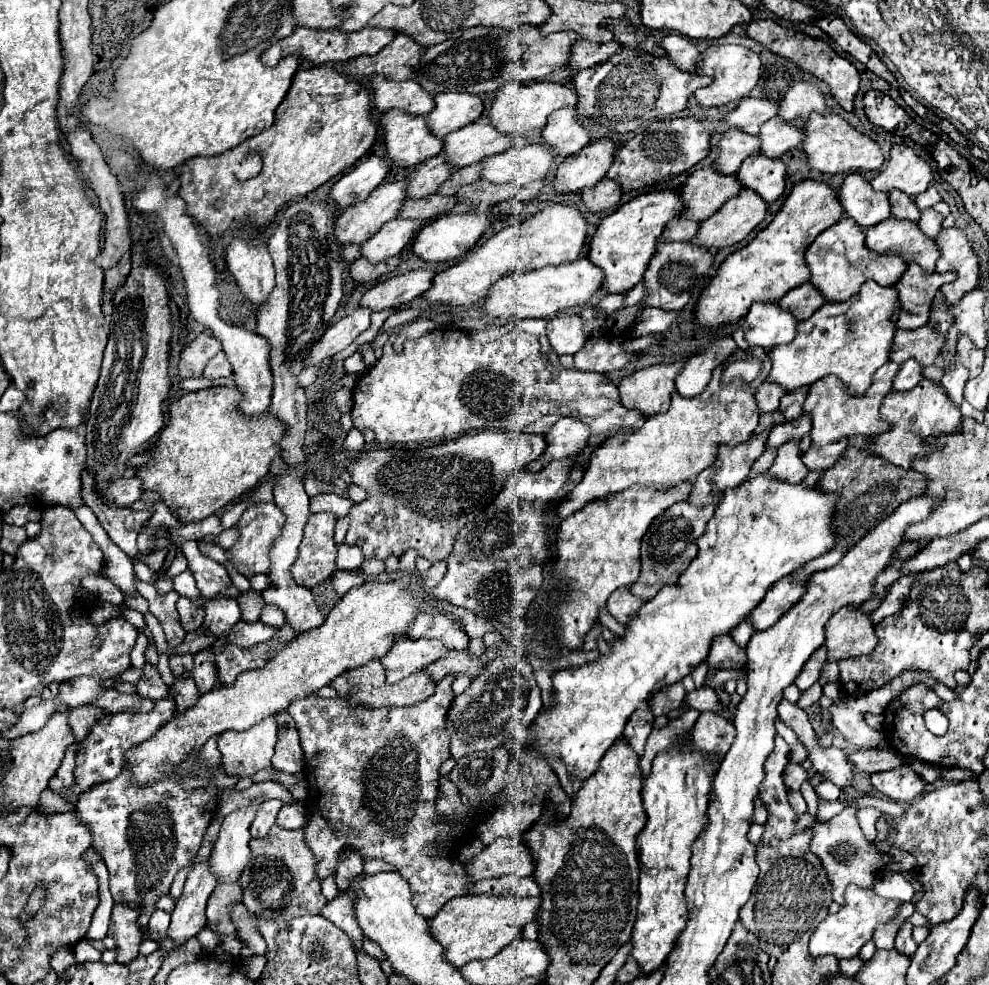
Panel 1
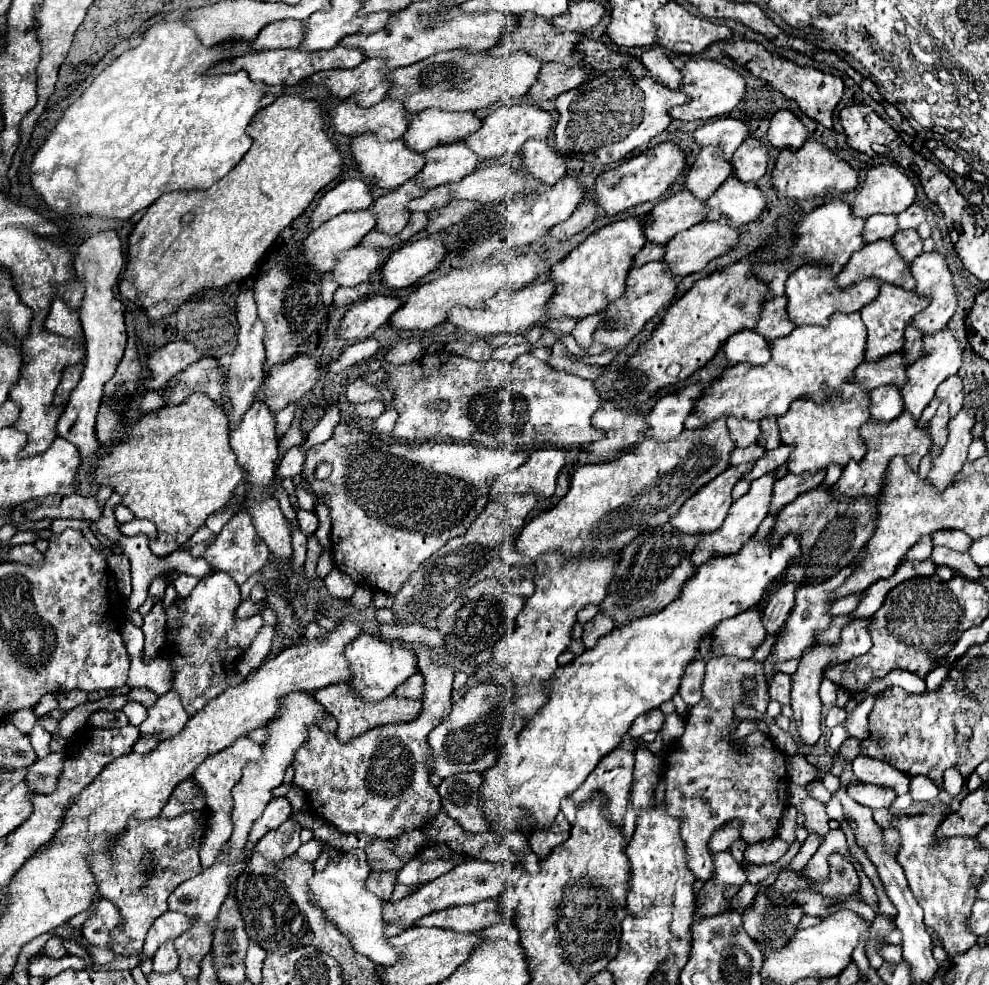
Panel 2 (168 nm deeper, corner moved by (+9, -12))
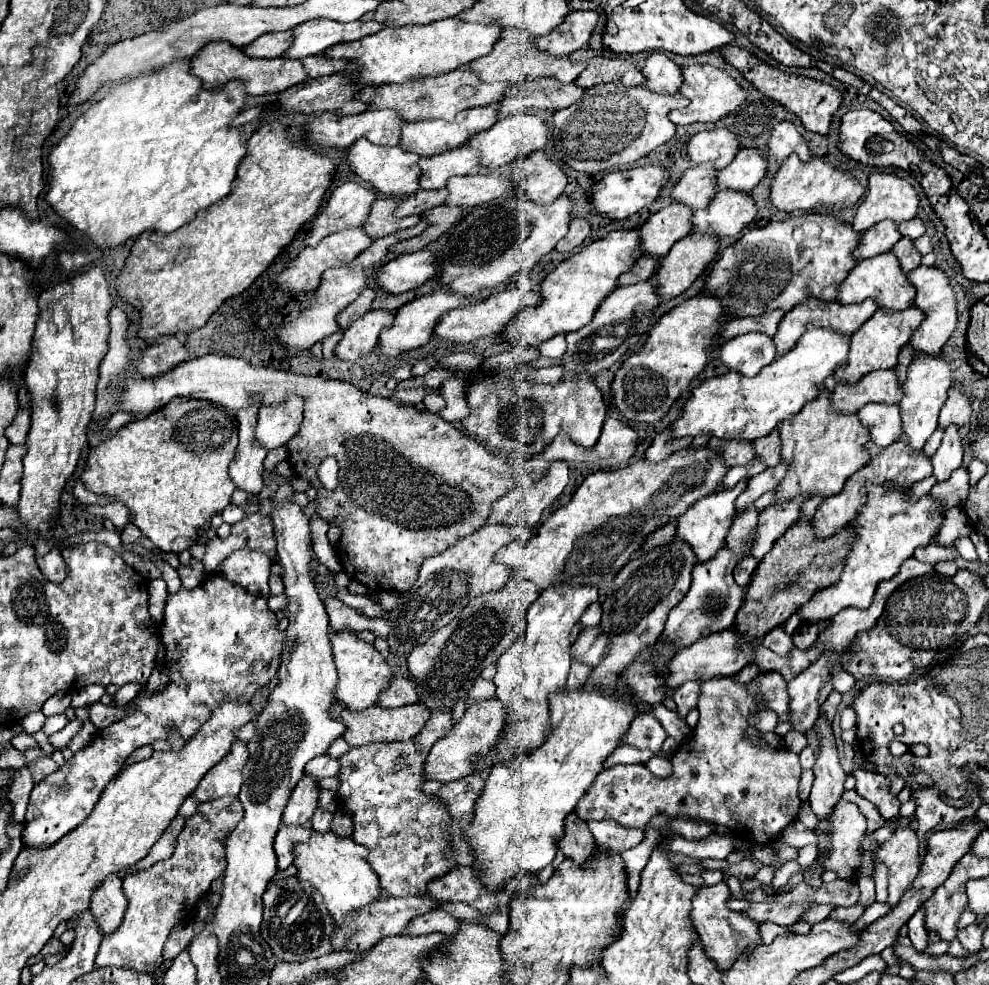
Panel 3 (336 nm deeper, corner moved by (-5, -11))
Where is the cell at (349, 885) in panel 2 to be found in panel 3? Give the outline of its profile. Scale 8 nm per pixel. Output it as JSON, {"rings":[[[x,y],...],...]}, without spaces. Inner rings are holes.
{"rings":[[[313,831],[311,839],[307,839],[307,843],[295,843],[293,851],[293,865],[297,867],[295,877],[309,881],[323,895],[323,903],[337,925],[343,923],[347,913],[373,903],[381,893],[379,877],[375,871],[371,871],[371,865],[367,863],[367,847],[357,845],[349,837],[339,837],[333,831]]]}

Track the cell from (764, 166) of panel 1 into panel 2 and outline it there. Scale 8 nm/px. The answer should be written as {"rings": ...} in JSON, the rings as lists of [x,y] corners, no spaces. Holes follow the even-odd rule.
{"rings":[[[729,176],[705,204],[711,208],[709,220],[727,216],[731,226],[743,226],[761,216],[767,206],[767,196],[755,182],[743,182]]]}

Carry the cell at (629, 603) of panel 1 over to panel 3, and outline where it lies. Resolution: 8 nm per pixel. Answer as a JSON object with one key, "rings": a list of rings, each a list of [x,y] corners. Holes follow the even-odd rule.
{"rings":[[[587,627],[581,633],[581,637],[573,643],[571,657],[577,663],[585,663],[589,667],[597,667],[599,661],[603,659],[603,655],[607,653],[607,647],[609,647],[607,635],[601,635],[599,627],[593,627],[593,629]]]}

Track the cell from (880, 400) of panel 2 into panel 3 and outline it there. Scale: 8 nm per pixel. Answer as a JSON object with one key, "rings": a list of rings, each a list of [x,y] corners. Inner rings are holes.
{"rings":[[[869,403],[857,411],[861,425],[869,431],[871,441],[879,447],[887,447],[895,443],[901,435],[901,415],[899,405],[883,405]]]}

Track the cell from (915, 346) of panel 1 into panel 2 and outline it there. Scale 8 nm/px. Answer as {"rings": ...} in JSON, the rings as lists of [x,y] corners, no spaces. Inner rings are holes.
{"rings":[[[893,352],[881,360],[875,362],[863,362],[855,370],[853,382],[863,384],[865,390],[873,390],[883,384],[895,384],[903,386],[905,384],[905,368],[909,364],[905,362],[905,352]]]}

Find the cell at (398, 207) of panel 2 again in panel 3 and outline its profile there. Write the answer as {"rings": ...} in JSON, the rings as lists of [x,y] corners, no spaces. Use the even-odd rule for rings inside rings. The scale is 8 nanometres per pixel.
{"rings":[[[377,197],[375,203],[371,205],[371,213],[363,225],[363,231],[367,231],[371,239],[377,239],[377,237],[385,237],[419,223],[419,217],[403,217],[403,219],[393,217],[395,207],[397,207],[395,199]]]}

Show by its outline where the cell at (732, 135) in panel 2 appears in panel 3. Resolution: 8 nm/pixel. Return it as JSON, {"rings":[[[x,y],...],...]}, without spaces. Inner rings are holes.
{"rings":[[[727,129],[701,131],[693,135],[685,145],[685,155],[693,163],[713,161],[715,169],[729,165],[737,151],[739,151],[739,139]]]}

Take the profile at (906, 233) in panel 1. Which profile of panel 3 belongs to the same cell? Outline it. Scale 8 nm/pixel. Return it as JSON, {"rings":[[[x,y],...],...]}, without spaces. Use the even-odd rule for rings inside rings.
{"rings":[[[883,253],[871,259],[859,261],[841,283],[837,303],[849,305],[849,303],[861,303],[865,299],[873,299],[877,307],[883,311],[903,311],[913,305],[915,287],[907,281],[907,275],[901,271],[899,261],[895,259],[893,253]]]}

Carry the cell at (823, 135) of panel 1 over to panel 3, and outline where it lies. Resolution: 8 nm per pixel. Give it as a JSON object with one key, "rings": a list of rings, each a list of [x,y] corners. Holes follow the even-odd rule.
{"rings":[[[791,155],[787,161],[783,161],[781,169],[771,181],[771,193],[769,201],[785,213],[799,213],[799,211],[819,211],[819,213],[831,213],[841,211],[845,207],[853,207],[863,195],[861,183],[845,173],[831,169],[823,159],[811,157],[807,163],[799,161],[797,155]]]}

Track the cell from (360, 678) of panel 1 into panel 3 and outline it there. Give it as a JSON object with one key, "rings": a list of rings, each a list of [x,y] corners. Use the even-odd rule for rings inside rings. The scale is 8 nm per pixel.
{"rings":[[[333,703],[331,715],[335,715],[335,719],[343,719],[343,723],[345,723],[345,733],[341,737],[351,747],[361,747],[361,745],[375,743],[375,741],[409,741],[423,729],[423,725],[427,723],[431,713],[423,703],[405,705],[399,709],[383,709],[383,707],[375,705],[375,707],[369,707],[363,711],[349,711],[345,705]]]}

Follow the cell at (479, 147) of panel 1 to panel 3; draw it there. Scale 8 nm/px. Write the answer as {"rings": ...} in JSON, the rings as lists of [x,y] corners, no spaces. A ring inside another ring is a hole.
{"rings":[[[467,145],[451,149],[435,157],[421,157],[421,189],[443,189],[453,175],[469,175],[479,165],[479,153]]]}

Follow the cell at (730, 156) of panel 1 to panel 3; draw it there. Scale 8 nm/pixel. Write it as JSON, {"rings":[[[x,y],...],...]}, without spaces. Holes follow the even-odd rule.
{"rings":[[[701,163],[687,169],[677,181],[677,185],[671,189],[673,201],[683,203],[693,211],[707,207],[715,193],[715,169],[711,167],[711,163]]]}

